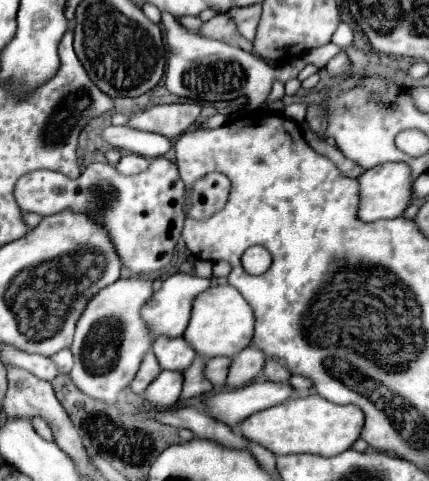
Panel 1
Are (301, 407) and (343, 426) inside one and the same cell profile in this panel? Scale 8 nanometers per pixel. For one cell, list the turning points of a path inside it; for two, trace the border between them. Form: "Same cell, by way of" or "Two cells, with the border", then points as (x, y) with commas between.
Same cell, by way of (319, 421)

